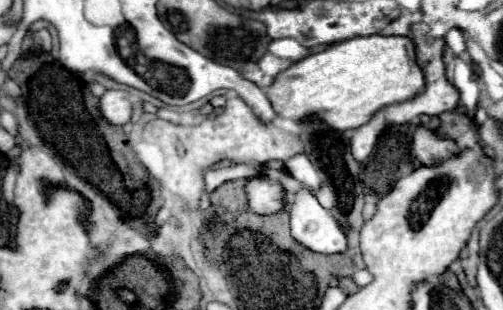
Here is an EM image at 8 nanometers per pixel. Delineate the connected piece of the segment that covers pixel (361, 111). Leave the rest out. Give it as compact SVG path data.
M373 34L373 36L359 36L359 38L335 42L321 52L309 54L293 62L287 70L275 76L273 84L265 90L265 94L279 118L301 122L315 116L331 130L345 132L367 122L367 118L371 118L375 110L381 110L383 106L395 102L403 102L403 98L411 98L415 90L423 90L423 74L419 74L419 66L415 66L415 46L411 46L411 40L403 36Z

